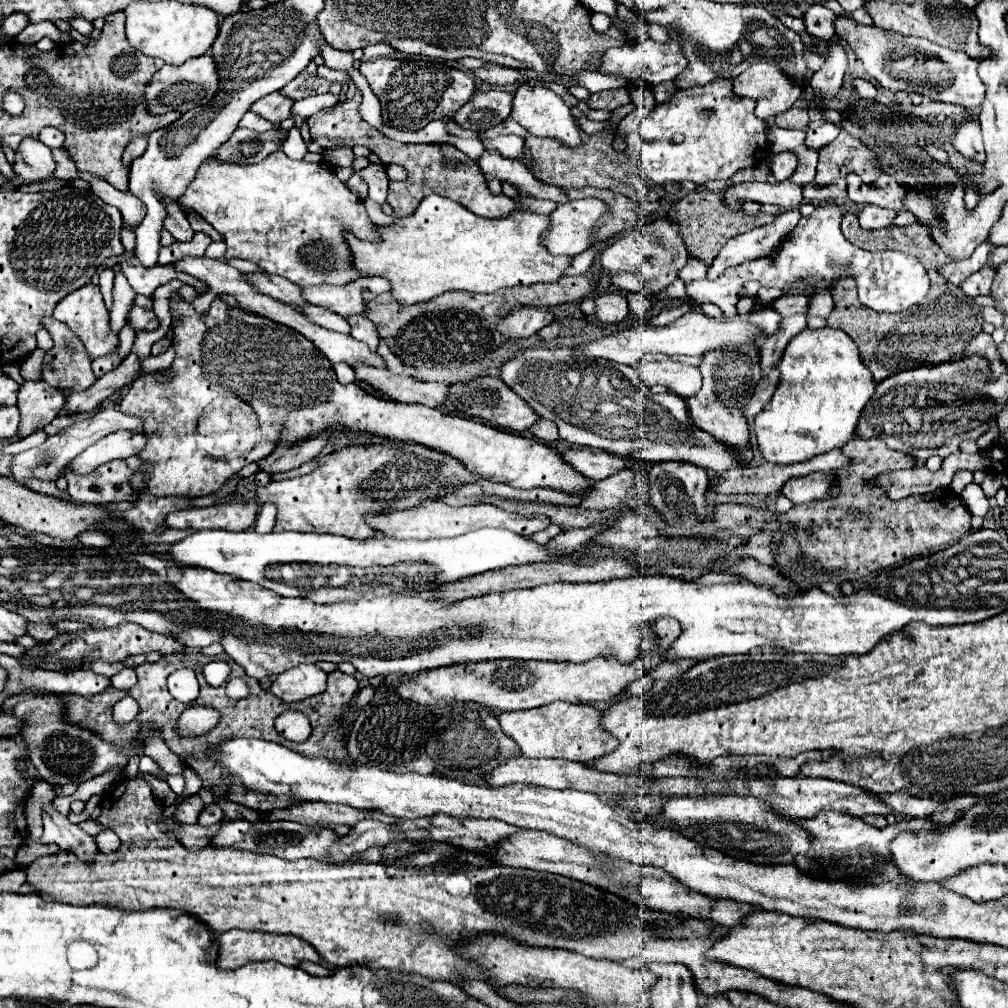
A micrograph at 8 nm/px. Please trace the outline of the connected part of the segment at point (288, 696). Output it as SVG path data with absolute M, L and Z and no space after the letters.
M299 664L283 674L271 684L271 692L283 702L299 702L321 694L327 684L327 674L315 664Z

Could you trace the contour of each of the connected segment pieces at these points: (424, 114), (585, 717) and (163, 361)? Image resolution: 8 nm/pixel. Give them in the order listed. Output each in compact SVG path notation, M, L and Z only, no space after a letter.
M377 58L363 62L359 72L367 78L373 94L381 100L383 120L399 130L415 132L433 120L453 120L455 112L477 92L477 86L467 72L457 68L433 68L433 64L425 64L425 60Z
M553 702L533 710L501 712L497 716L501 730L515 740L521 754L527 758L565 758L573 762L591 762L603 754L609 754L617 740L599 726L601 712L587 704Z
M169 348L167 352L163 352L163 354L159 354L159 356L149 356L149 358L145 358L143 362L141 362L141 368L139 368L139 372L135 374L135 376L143 376L143 374L147 374L147 372L153 372L153 370L163 370L175 356L173 356L175 352L173 352L173 348Z

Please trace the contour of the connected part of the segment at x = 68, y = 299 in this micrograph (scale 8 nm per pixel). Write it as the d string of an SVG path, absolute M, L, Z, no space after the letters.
M91 282L81 286L81 288L77 288L77 290L73 290L71 294L67 294L55 306L53 316L55 316L55 320L65 322L69 328L73 328L73 332L83 340L83 344L85 344L85 348L87 348L91 358L105 356L107 352L113 352L117 348L117 344L119 344L119 338L111 336L111 332L107 332L107 308L105 308L105 302L103 302L99 286L95 286Z

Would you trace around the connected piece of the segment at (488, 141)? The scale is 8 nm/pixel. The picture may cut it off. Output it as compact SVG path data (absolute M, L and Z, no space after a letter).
M497 136L497 138L483 138L485 150L495 150L503 158L523 160L523 138L519 136Z

